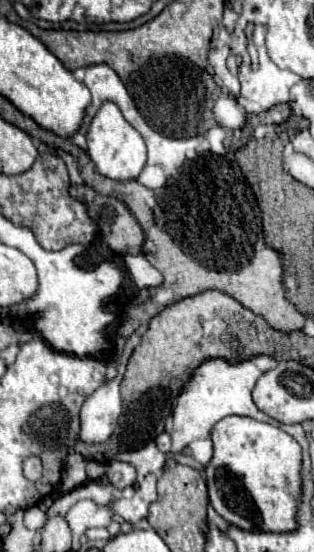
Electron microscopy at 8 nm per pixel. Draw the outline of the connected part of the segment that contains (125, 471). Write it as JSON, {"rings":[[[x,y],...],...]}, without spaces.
{"rings":[[[109,462],[107,478],[117,490],[123,490],[135,484],[135,468],[131,468],[127,462]]]}

